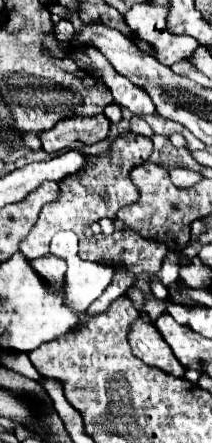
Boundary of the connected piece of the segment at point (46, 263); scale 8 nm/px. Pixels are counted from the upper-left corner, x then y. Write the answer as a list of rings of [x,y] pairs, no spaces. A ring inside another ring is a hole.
[[[45,255],[45,257],[39,257],[35,261],[31,261],[31,267],[47,281],[47,283],[53,283],[55,287],[63,283],[63,275],[65,275],[65,261],[55,257],[55,255]]]

